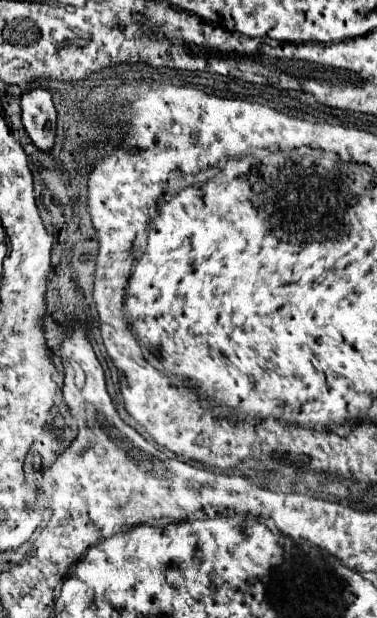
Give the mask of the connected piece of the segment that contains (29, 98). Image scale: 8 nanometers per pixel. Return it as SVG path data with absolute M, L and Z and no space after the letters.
M33 88L21 98L23 108L23 126L31 138L31 142L49 152L55 144L55 128L57 128L57 112L53 106L53 98L45 88Z

